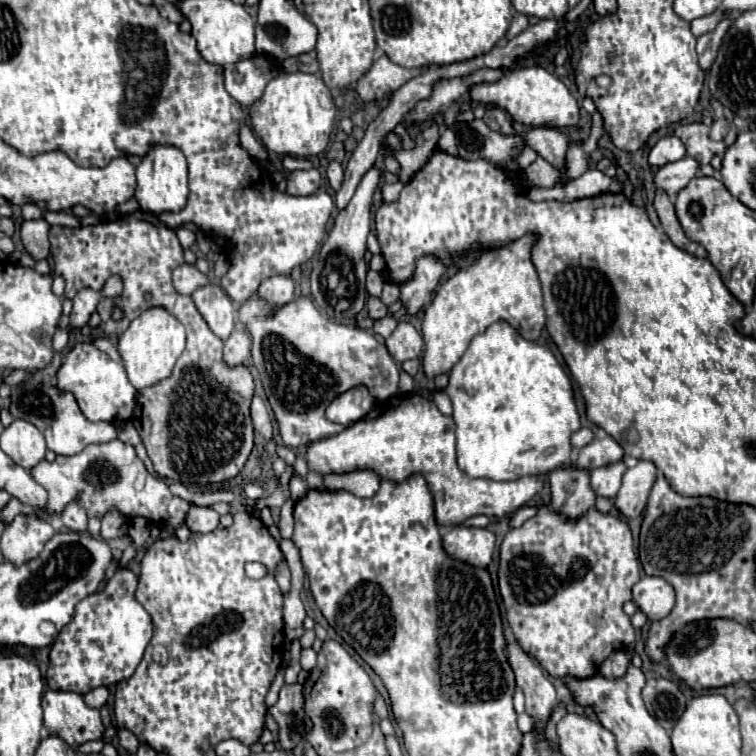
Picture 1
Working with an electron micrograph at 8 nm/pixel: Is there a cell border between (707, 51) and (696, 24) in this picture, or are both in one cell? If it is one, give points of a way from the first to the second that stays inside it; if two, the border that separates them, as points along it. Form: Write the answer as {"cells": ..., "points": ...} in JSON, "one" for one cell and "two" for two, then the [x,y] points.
{"cells":"two","points":[[698,38],[701,35],[705,35],[705,33],[713,31],[721,22],[724,12]]}

